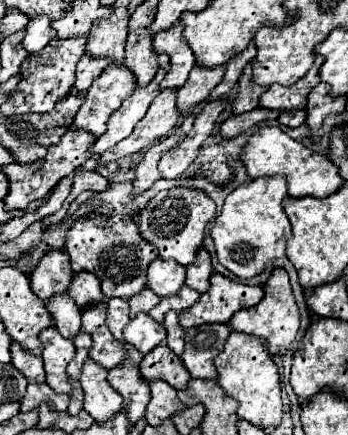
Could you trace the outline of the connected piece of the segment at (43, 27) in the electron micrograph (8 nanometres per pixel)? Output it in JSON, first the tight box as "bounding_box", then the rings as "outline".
{"bounding_box":[23,16,57,54],"outline":[[[37,16],[27,24],[27,34],[23,38],[23,46],[29,54],[33,54],[33,52],[45,48],[55,36],[57,36],[57,32],[51,28],[49,16]]]}

